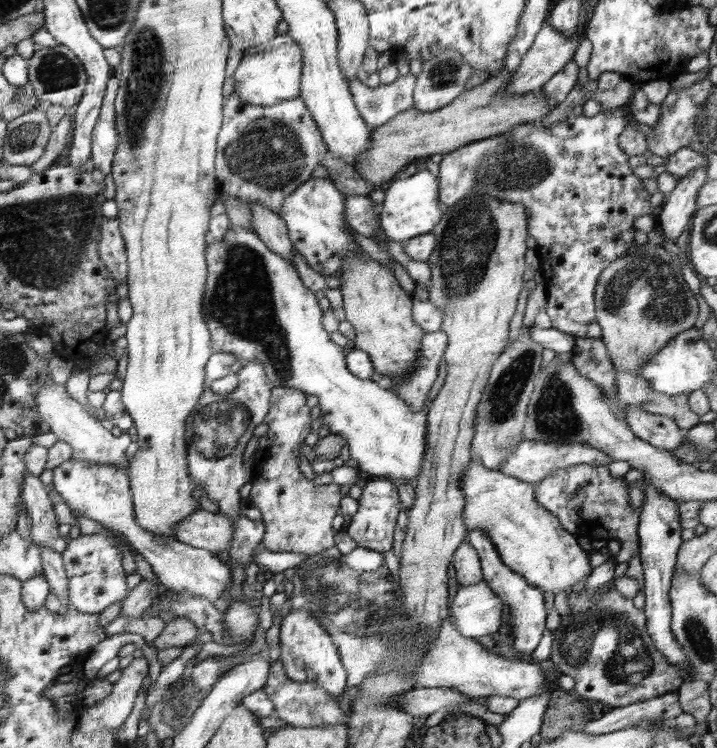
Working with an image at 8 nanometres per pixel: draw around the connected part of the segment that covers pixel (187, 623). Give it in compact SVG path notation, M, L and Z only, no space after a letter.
M185 616L177 617L166 624L161 636L154 640L154 647L158 651L174 647L184 648L192 645L199 634L201 631L192 620Z

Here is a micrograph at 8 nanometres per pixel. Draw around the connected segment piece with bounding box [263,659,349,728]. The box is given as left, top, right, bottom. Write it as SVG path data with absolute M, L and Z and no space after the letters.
M279 659L269 666L269 675L266 684L263 686L264 692L274 704L274 715L292 725L300 728L312 728L326 725L336 725L346 723L349 711L328 694L320 684L316 682L298 682L292 680L284 670L282 661Z

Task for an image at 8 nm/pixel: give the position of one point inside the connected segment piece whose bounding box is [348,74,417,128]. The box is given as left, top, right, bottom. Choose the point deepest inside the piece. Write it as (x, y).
(377, 105)

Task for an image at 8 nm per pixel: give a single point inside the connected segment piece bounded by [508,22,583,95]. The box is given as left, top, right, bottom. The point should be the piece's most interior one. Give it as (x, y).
(551, 52)

